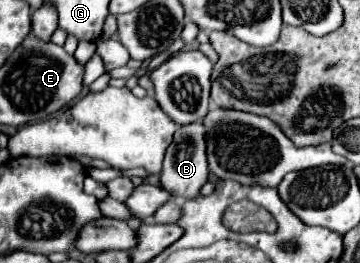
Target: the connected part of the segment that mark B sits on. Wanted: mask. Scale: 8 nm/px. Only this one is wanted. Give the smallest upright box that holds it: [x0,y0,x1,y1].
[162,122,208,198]

